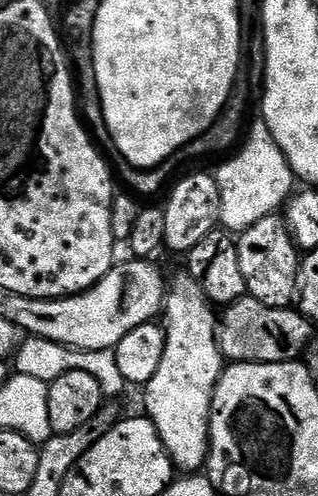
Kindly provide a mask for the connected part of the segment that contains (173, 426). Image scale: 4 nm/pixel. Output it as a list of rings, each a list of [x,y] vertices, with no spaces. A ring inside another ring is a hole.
[[[189,274],[182,275],[170,281],[163,306],[161,327],[167,334],[165,358],[161,358],[157,374],[145,386],[145,415],[153,422],[176,469],[183,474],[199,474],[204,471],[211,449],[211,399],[223,373],[225,357],[219,348],[216,309],[197,281]]]

